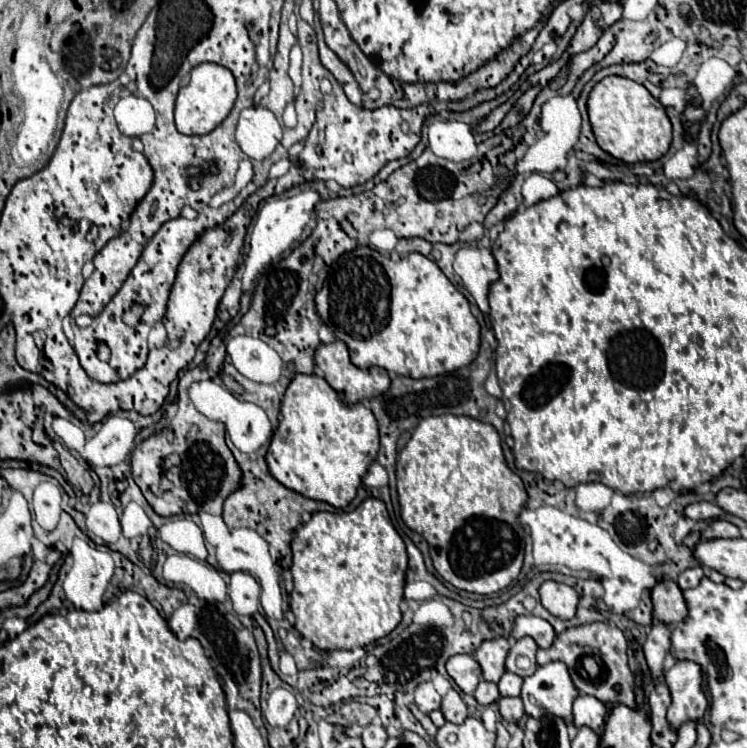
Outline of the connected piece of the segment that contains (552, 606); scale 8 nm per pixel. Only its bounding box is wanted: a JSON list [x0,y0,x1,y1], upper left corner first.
[540,581,580,619]

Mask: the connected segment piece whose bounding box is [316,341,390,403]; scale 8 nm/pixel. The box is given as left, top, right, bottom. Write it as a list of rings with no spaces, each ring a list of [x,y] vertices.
[[[342,341],[320,345],[316,349],[316,365],[324,371],[330,387],[344,395],[346,403],[358,403],[382,395],[390,387],[390,377],[380,367],[366,371],[352,365],[348,347]]]

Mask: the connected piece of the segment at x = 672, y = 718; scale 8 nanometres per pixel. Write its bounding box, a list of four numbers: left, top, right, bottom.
[664,661,708,731]

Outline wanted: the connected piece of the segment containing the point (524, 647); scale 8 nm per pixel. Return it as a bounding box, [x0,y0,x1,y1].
[506,637,536,677]

